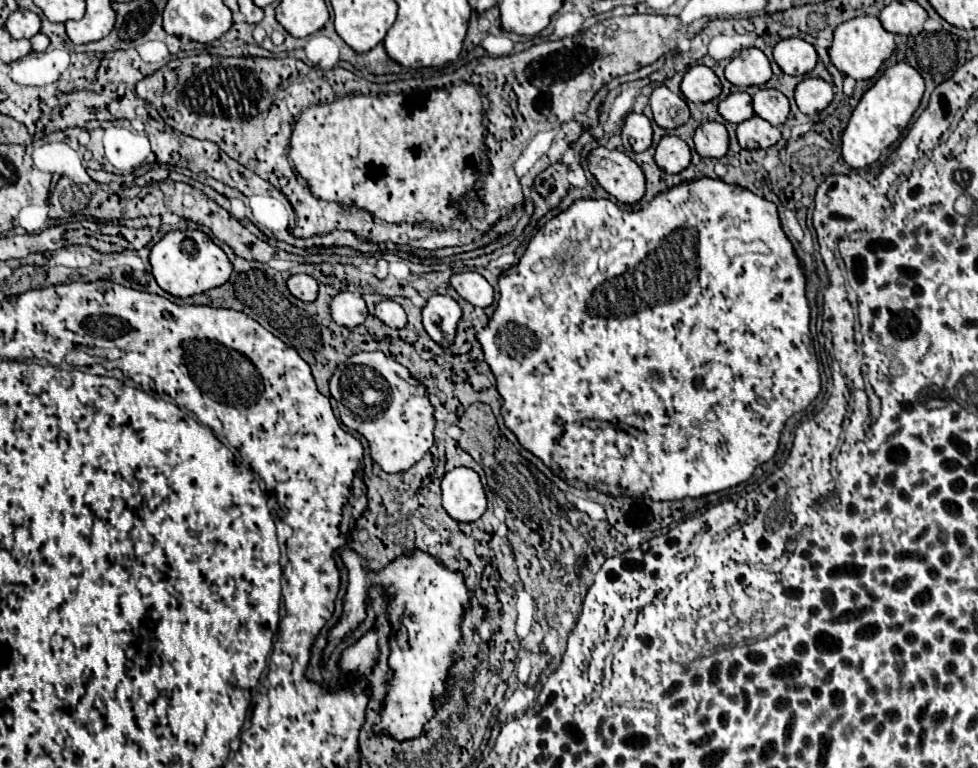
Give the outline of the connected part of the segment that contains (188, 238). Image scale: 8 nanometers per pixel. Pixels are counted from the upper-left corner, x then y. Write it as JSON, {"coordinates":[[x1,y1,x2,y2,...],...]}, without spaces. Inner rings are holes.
{"coordinates":[[190,228,168,232,160,242,156,242,150,252,150,264,158,286,168,294,180,298,222,286,232,272,232,264,228,256,222,252,222,248,216,246,212,238,202,230,190,230]]}

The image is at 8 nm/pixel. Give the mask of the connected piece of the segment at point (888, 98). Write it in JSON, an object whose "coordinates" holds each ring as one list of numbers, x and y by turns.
{"coordinates":[[898,62,884,70,884,74,876,80,872,88,864,92,858,106,854,108,846,130,842,132,842,158,852,168,864,168,878,160,882,150,886,150,892,142,896,142,902,130,912,120,920,100,924,94,922,76,906,62]]}

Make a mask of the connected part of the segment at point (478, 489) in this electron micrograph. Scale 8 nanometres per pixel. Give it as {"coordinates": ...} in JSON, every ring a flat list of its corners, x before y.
{"coordinates":[[454,468,442,478,442,508,456,522,476,522,486,510,486,496,478,474]]}

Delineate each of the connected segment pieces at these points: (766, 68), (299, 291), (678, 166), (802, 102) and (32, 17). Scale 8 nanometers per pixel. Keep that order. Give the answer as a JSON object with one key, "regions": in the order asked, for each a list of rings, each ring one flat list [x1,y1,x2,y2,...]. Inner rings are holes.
{"regions":[[[746,48,736,58,732,58,724,70,728,82,746,88,766,84,772,76,770,60,758,48]],[[294,274,288,278,288,290,304,302,312,302,318,294,318,284,308,274]],[[662,136,662,140,656,146,654,160,660,170,668,174,678,174,690,164,690,148,684,140,676,136]],[[804,78,794,90,794,98,800,112,808,116,822,112,832,102,832,96,832,86,822,78]],[[16,10,8,16,6,30,14,38,32,38,40,32,40,18,30,10]]]}

